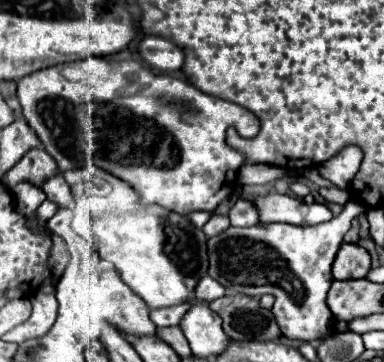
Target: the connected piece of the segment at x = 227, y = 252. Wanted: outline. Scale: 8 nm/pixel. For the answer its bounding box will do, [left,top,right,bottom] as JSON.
[208,203,365,342]

